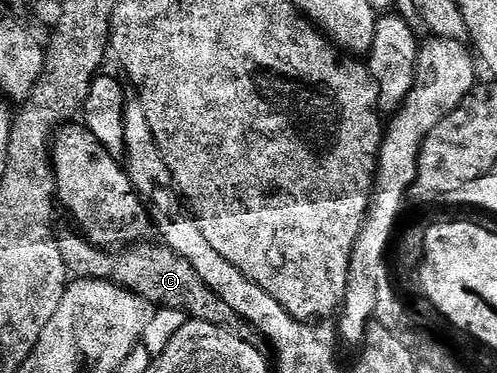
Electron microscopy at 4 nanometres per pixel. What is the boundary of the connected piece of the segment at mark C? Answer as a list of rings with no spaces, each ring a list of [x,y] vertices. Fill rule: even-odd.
[[[79,233],[62,234],[58,239],[60,254],[64,259],[67,273],[75,279],[108,280],[136,293],[143,301],[154,303],[155,307],[168,307],[184,311],[191,319],[208,322],[225,329],[254,349],[263,352],[269,349],[269,344],[263,338],[258,328],[252,326],[246,319],[236,314],[228,302],[224,302],[212,289],[203,282],[187,259],[176,254],[166,245],[150,240],[139,241],[137,244],[125,245],[119,250],[97,248]]]

